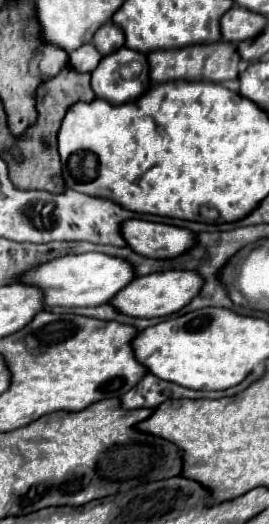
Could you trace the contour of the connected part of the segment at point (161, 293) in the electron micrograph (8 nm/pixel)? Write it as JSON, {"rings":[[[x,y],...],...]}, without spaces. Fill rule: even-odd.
{"rings":[[[160,271],[160,273],[150,273],[144,277],[134,277],[130,285],[126,285],[122,293],[118,293],[114,301],[110,301],[110,305],[118,313],[128,315],[128,317],[148,317],[148,319],[164,317],[188,305],[192,297],[200,293],[200,289],[202,289],[202,277],[194,271]]]}

